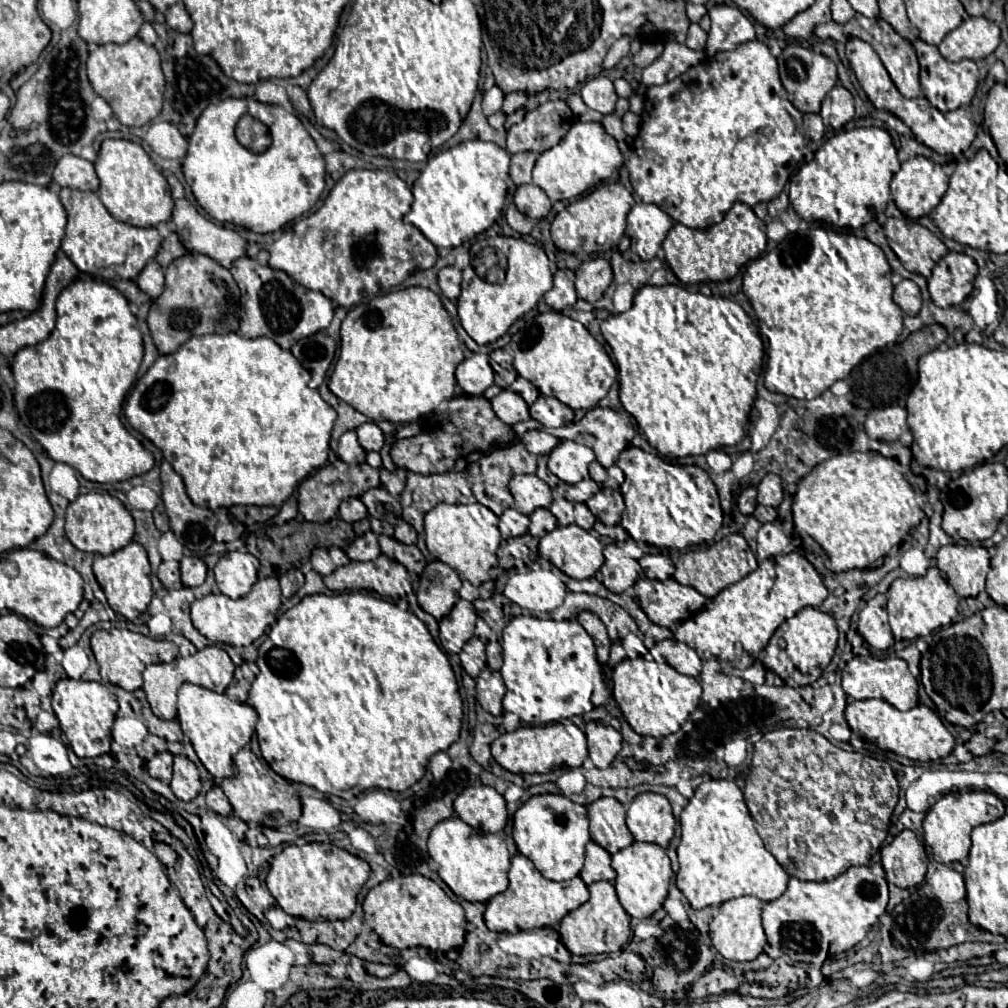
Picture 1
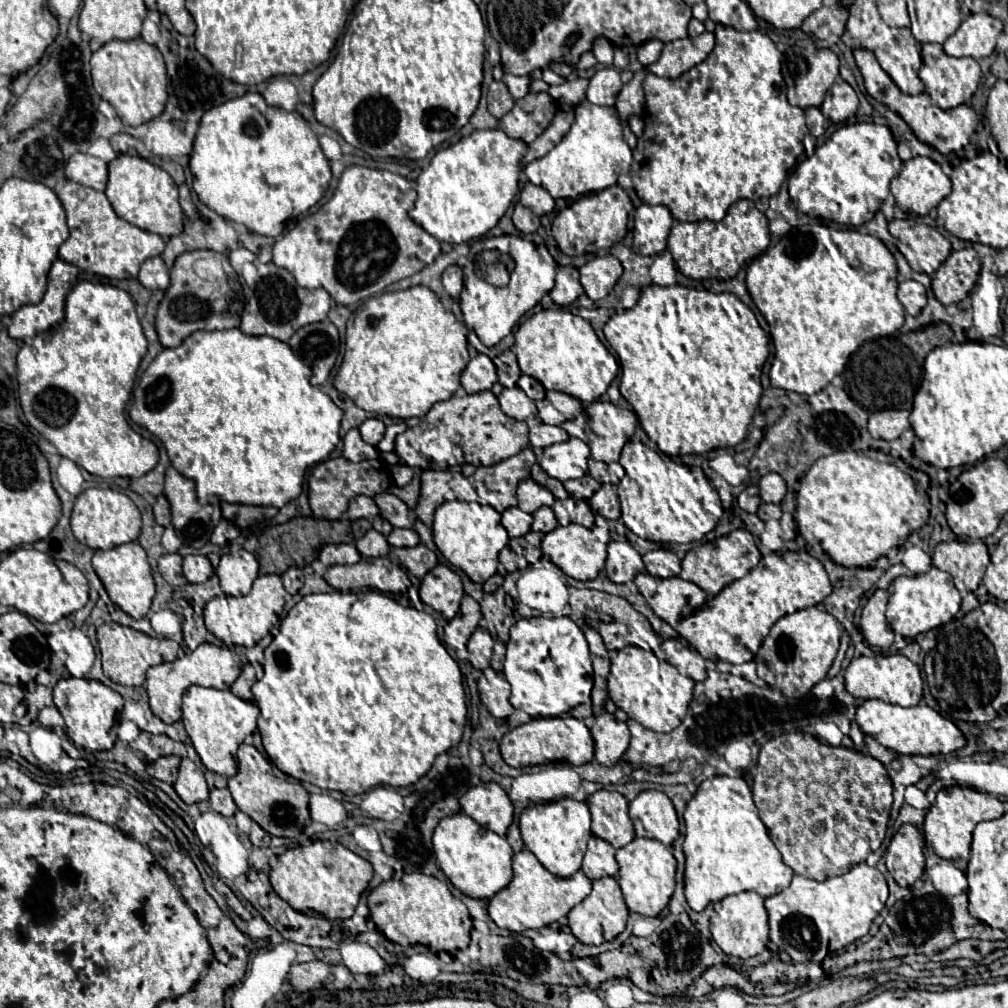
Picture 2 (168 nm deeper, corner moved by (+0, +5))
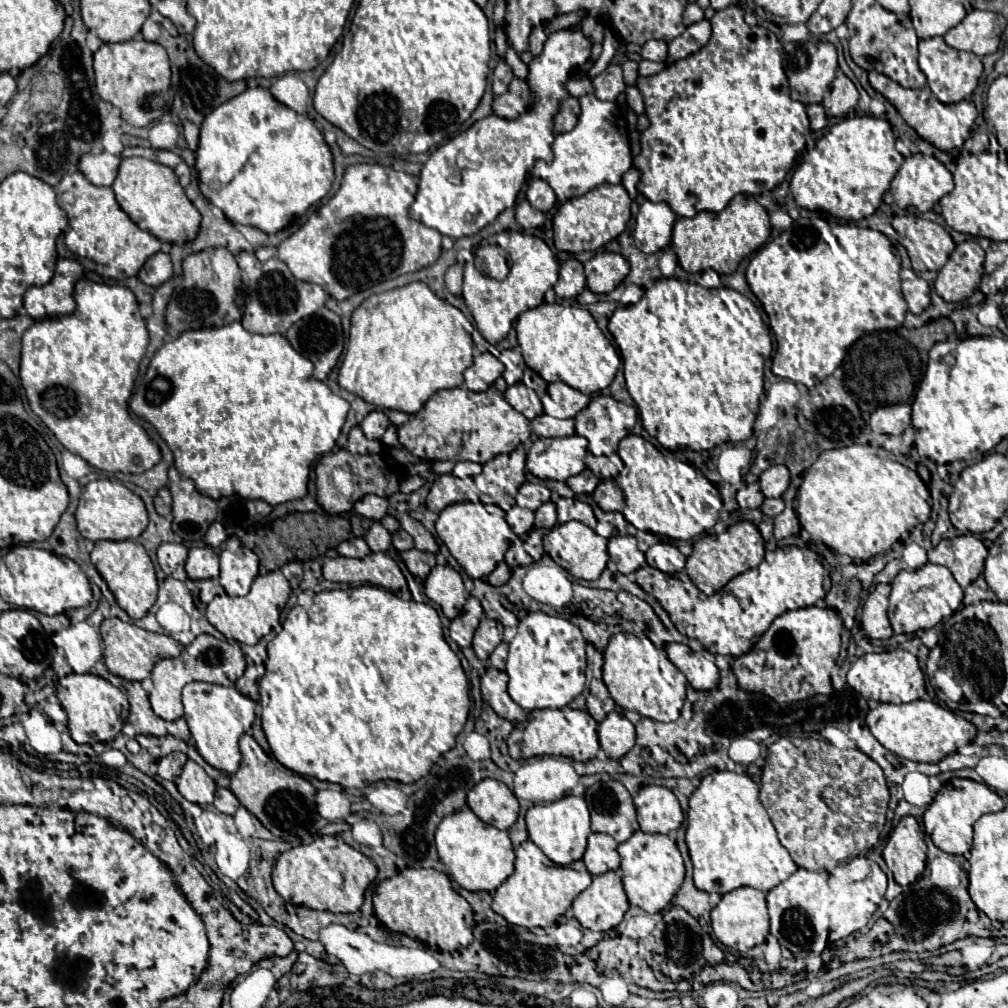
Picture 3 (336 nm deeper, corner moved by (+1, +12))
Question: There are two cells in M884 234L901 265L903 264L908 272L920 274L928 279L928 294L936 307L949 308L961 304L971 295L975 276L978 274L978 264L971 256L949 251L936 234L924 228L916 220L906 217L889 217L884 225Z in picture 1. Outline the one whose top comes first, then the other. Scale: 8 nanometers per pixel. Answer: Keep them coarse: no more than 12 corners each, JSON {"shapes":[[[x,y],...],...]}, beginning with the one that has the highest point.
{"shapes":[[[890,218],[884,234],[908,272],[930,279],[950,251],[916,220]],[[950,251],[934,266],[928,294],[949,308],[971,295],[978,264]]]}

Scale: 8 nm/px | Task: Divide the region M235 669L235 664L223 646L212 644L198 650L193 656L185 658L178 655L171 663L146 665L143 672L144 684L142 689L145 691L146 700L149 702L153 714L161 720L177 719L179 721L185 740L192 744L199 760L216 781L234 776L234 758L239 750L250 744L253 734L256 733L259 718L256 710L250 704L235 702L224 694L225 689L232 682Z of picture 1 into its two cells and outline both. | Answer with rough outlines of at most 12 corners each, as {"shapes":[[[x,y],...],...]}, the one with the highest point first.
{"shapes":[[[212,644],[171,663],[146,665],[157,718],[174,720],[178,691],[196,684],[224,693],[235,664]],[[196,684],[176,719],[216,781],[234,776],[259,718],[248,703]]]}

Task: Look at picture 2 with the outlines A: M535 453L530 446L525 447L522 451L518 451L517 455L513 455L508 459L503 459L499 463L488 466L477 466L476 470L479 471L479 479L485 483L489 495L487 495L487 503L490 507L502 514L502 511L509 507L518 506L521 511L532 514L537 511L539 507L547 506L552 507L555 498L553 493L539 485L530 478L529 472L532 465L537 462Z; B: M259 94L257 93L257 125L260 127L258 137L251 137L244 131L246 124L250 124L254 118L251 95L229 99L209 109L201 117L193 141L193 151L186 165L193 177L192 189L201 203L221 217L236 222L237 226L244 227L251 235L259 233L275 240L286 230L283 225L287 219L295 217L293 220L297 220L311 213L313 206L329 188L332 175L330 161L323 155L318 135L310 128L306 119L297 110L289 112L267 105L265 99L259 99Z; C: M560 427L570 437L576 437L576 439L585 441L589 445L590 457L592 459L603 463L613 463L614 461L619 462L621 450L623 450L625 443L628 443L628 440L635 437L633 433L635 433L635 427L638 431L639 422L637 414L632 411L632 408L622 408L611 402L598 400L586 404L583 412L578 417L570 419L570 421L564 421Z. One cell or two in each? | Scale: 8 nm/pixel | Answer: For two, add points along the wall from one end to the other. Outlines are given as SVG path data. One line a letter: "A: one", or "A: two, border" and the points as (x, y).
A: two, border (529, 478), (524, 478), (516, 487), (515, 496), (518, 505)
B: one
C: one

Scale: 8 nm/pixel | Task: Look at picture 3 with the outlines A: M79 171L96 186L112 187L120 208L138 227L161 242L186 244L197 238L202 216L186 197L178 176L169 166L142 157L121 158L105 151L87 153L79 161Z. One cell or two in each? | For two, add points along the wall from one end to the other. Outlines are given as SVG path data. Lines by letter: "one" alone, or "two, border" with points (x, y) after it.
A: two, border (123, 158), (119, 163), (112, 186)

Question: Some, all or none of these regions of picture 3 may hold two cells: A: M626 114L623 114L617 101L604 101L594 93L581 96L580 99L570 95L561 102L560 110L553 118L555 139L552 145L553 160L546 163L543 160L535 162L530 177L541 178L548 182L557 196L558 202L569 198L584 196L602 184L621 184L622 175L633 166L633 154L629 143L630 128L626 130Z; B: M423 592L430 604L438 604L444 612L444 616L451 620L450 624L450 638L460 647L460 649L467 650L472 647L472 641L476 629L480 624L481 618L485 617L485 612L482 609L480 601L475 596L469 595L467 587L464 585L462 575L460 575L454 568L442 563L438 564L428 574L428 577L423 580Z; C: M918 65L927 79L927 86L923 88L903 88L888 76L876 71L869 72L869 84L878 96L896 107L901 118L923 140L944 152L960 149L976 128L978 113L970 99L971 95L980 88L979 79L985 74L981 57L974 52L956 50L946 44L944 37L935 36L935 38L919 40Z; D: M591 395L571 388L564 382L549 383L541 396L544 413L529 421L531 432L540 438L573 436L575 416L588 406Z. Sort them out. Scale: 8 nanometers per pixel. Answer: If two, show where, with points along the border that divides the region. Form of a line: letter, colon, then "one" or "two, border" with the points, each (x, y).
A: two, border (579, 99), (580, 112), (576, 123), (571, 129), (555, 135)
B: two, border (469, 595), (461, 611), (451, 620)
C: two, border (927, 84), (930, 92), (944, 103), (954, 103), (967, 98), (969, 100)
D: two, border (544, 413), (554, 417), (574, 419)

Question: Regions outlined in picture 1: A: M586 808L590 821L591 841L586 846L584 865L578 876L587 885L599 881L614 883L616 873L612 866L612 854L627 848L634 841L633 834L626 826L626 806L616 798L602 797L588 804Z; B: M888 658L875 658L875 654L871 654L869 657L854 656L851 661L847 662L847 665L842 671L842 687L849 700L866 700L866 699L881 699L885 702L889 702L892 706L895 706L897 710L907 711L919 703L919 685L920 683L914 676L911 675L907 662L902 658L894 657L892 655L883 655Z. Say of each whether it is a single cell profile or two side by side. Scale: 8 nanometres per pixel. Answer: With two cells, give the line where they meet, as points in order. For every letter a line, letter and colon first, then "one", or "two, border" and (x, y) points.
A: two, border (591, 841), (598, 843), (611, 854)
B: one

